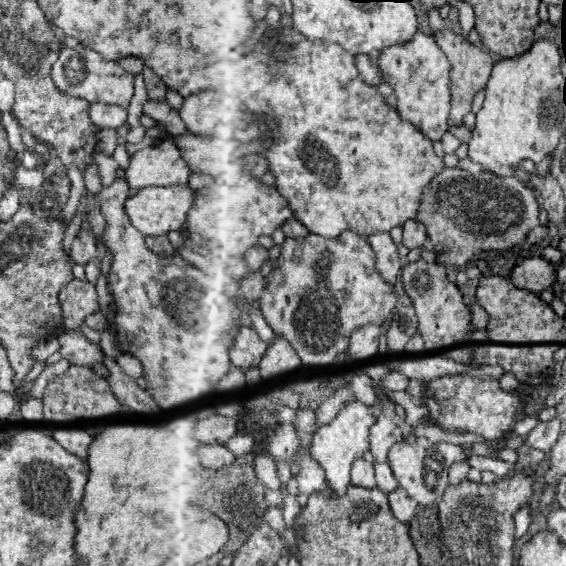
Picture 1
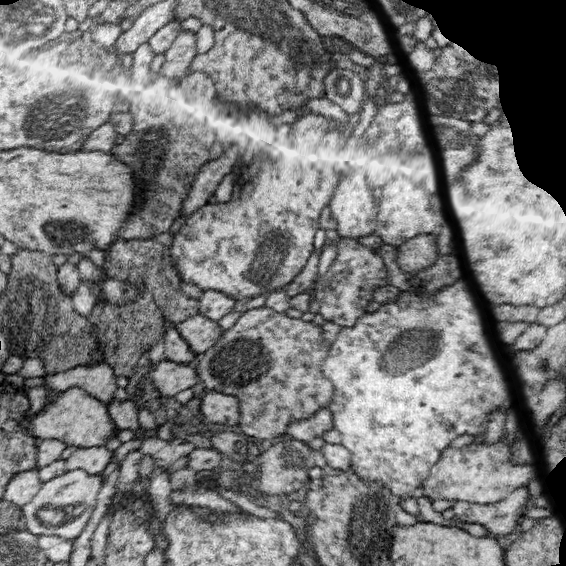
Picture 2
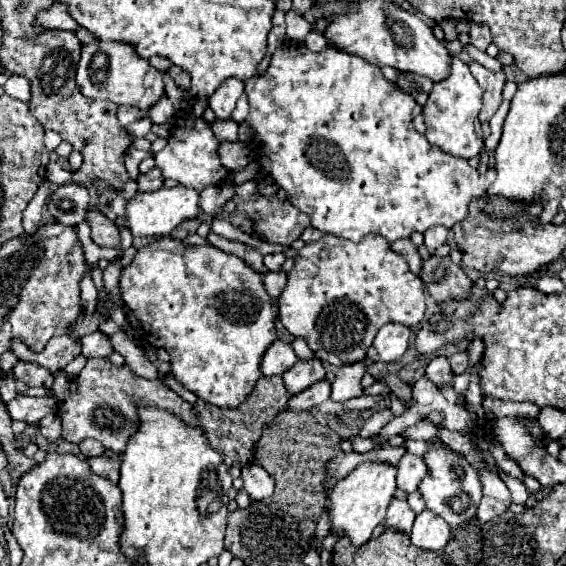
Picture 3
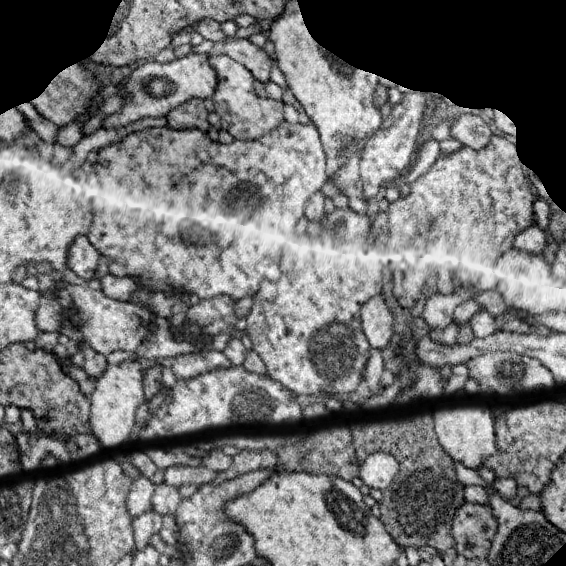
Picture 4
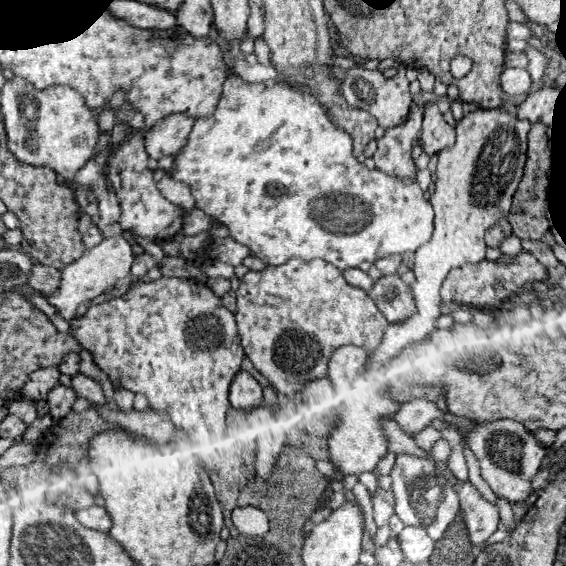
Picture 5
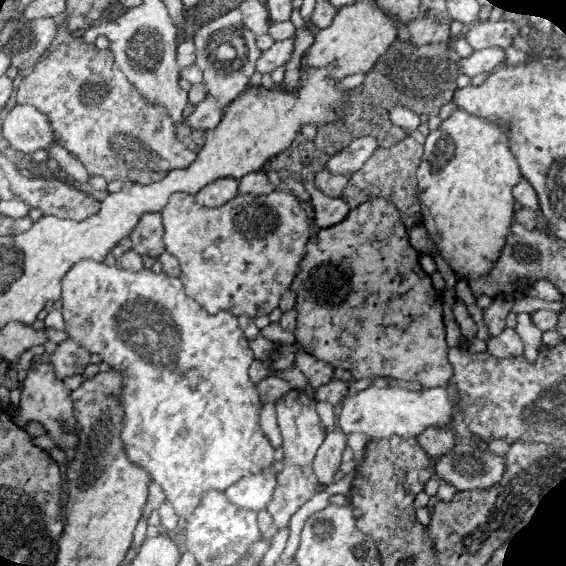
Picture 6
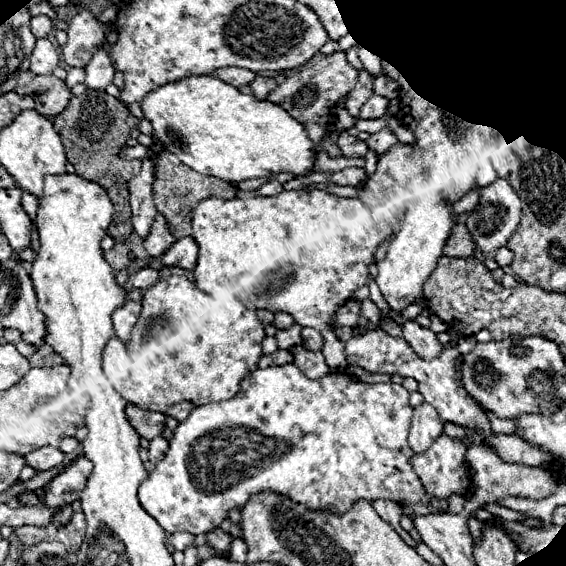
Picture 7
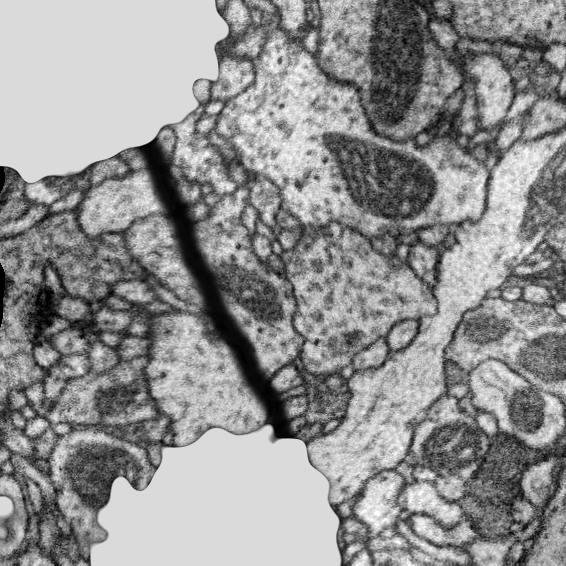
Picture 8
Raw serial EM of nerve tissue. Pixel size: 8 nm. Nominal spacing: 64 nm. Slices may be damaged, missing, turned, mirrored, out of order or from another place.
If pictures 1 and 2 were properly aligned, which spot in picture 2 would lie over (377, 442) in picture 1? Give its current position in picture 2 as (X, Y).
(84, 459)

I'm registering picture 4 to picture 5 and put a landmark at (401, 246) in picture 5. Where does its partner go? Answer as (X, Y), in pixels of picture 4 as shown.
(309, 182)

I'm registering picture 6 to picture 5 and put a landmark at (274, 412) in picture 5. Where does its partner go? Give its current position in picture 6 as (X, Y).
(307, 186)

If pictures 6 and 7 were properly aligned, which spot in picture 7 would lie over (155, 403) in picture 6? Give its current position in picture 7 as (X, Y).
(298, 478)

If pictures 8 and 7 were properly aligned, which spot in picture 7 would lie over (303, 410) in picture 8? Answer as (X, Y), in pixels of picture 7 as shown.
(147, 238)

